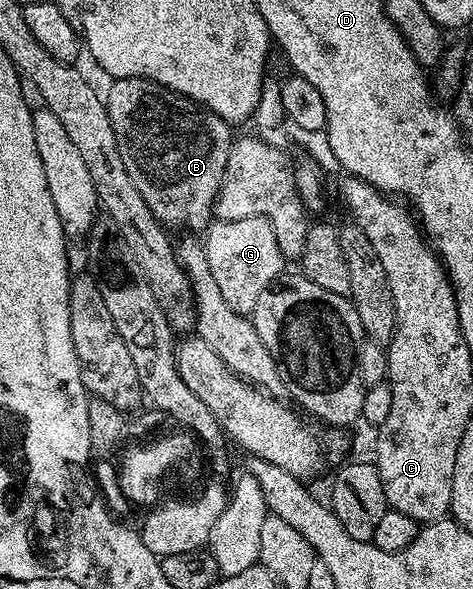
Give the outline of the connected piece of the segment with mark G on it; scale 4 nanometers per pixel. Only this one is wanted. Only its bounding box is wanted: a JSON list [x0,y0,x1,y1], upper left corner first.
[203,216,283,314]

